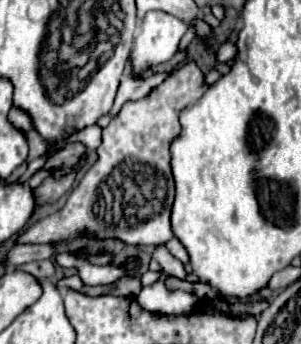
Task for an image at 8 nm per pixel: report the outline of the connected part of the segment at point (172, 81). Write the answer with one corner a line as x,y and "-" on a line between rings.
186,60
180,64
180,68
172,70
170,76
156,88
150,90
140,100
130,100
124,102
122,110
112,118
112,122
102,130
102,142
96,148
98,152
98,162
84,174
80,184
74,188
70,194
66,206
32,224
26,232
18,234
18,244
48,244
54,240
62,238
74,238
80,236
82,232
96,234
100,238
120,238
126,244
142,244
142,246
158,246
166,244
174,234
170,228
170,208
174,202
174,180
170,172
170,142
178,136
180,124
178,124
178,114
194,104
202,94
204,94
204,74
198,68
194,60

